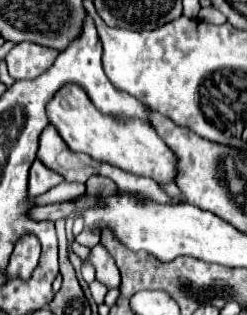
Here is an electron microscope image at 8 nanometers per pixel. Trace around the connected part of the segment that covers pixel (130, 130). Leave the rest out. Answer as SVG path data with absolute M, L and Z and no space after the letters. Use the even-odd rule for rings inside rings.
M66 85L58 89L54 99L50 99L50 103L46 105L46 115L48 123L56 127L56 131L72 151L88 153L98 161L122 167L124 171L130 171L134 175L150 177L156 183L174 181L176 157L156 135L152 125L142 123L142 119L130 119L130 123L118 123L118 119L110 119L110 115L104 115L94 107L82 87Z

